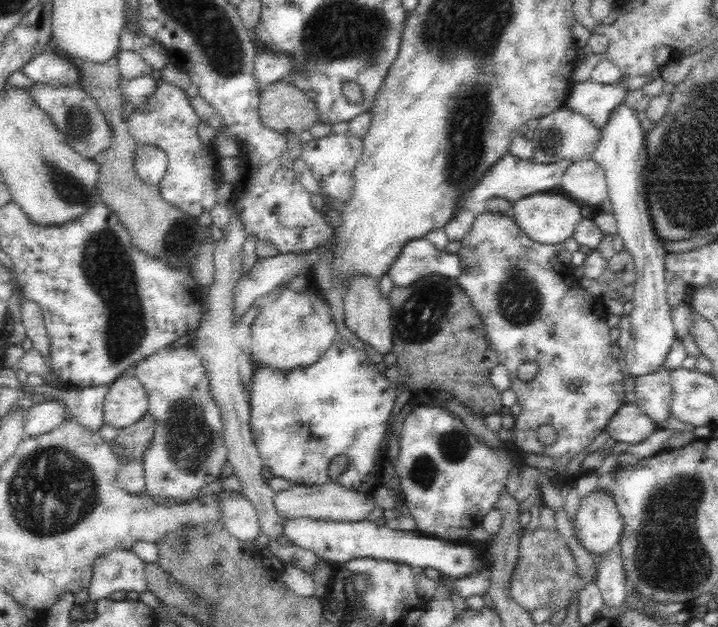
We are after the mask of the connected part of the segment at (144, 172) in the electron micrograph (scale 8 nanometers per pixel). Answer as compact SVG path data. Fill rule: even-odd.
M137 143L133 165L135 171L149 186L159 186L162 177L166 174L167 157L166 152L156 146Z

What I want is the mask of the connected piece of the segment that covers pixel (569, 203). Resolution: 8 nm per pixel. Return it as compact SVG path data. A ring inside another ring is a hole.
M561 192L534 193L512 202L514 213L512 219L526 236L542 244L557 245L572 237L576 226L583 219L580 213L581 205Z

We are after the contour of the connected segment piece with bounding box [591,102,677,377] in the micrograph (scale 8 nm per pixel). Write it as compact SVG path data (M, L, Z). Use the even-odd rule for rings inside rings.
M625 102L618 104L611 112L610 121L606 127L602 128L598 146L591 156L605 172L609 200L612 204L613 215L617 220L617 234L623 240L623 248L632 255L634 261L633 295L631 296L633 309L629 315L630 342L626 352L626 367L632 376L638 377L650 375L663 368L664 360L668 357L677 336L671 320L670 305L666 298L667 284L664 274L666 274L665 256L667 252L664 249L665 241L656 234L654 225L652 225L652 215L650 215L648 208L646 179L643 173L646 170L644 159L646 131L641 127L636 113L633 108L626 106Z

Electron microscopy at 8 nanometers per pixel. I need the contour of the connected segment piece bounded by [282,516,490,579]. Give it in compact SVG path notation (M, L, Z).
M308 516L290 517L283 519L283 535L292 543L306 548L317 554L321 560L329 561L331 564L345 563L352 559L374 557L378 560L394 561L399 564L408 564L413 569L435 568L442 575L452 579L471 576L488 570L490 558L487 548L480 543L470 540L450 540L446 536L430 536L422 531L393 530L388 525L376 525L376 521L364 519L361 521L328 521Z

